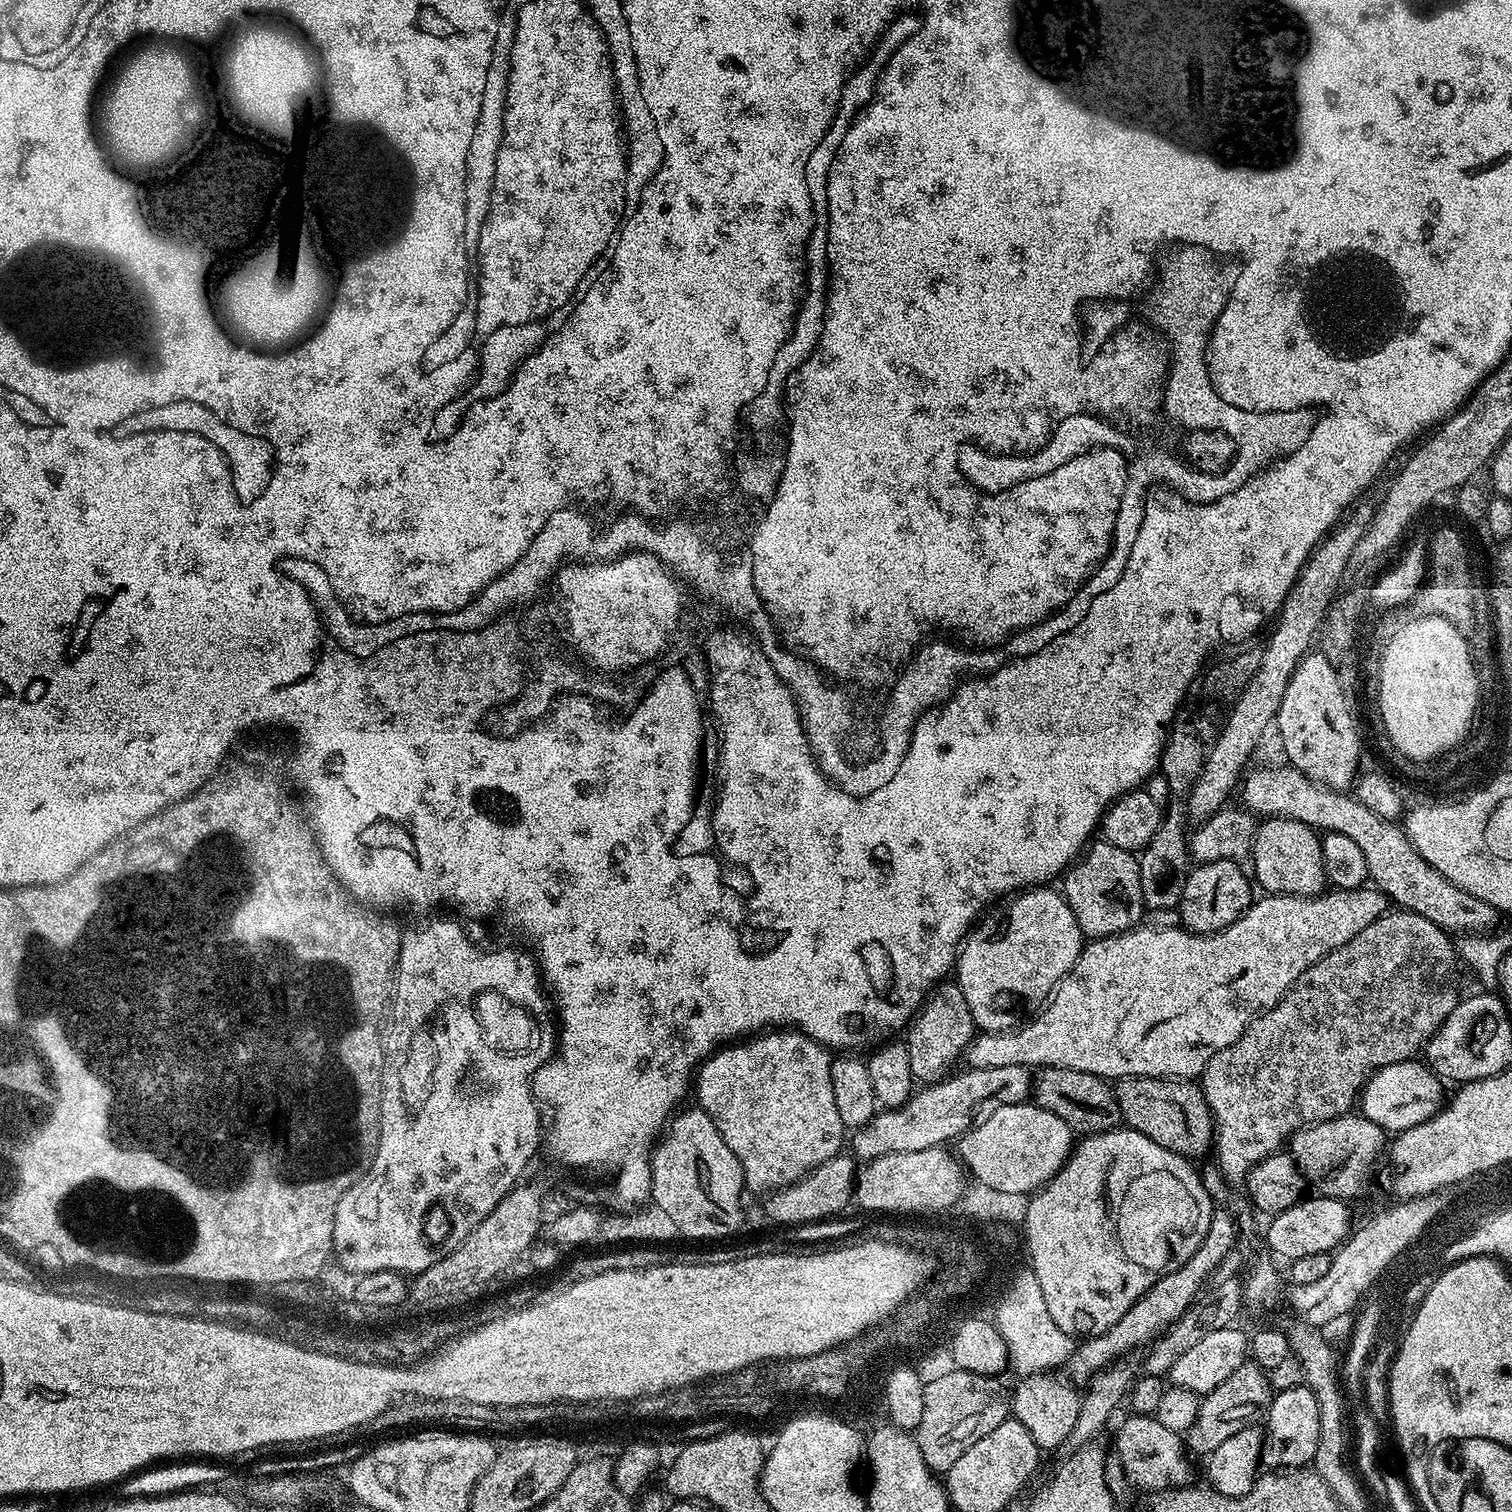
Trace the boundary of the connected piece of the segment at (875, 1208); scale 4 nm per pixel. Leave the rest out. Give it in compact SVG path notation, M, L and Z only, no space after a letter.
M947 1147L887 1152L857 1171L854 1200L868 1212L944 1212L953 1209L966 1187L966 1172Z

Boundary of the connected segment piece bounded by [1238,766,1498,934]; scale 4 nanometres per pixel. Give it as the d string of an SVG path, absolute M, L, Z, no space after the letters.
M1283 767L1252 768L1243 777L1238 795L1244 799L1243 807L1247 811L1264 818L1285 816L1309 824L1321 833L1346 834L1346 838L1351 838L1362 849L1369 881L1397 909L1422 914L1422 918L1430 918L1434 926L1449 934L1487 934L1497 927L1496 908L1442 878L1442 874L1438 874L1438 870L1434 870L1434 866L1427 864L1422 854L1418 854L1407 832L1397 821L1378 818L1378 814L1362 806L1355 795L1335 792L1333 788L1325 788L1323 784L1306 778L1294 767Z

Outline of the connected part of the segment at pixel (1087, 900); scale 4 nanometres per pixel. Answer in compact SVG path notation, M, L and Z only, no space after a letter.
M1103 838L1087 845L1086 851L1063 873L1062 895L1085 937L1117 936L1137 927L1146 916L1142 898L1140 861L1133 853L1110 845Z

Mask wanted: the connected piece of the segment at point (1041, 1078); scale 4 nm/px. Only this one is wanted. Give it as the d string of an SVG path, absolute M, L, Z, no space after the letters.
M1041 1068L1035 1073L1036 1081L1032 1084L1031 1099L1039 1108L1050 1110L1062 1118L1072 1127L1073 1133L1091 1134L1094 1132L1109 1132L1111 1128L1121 1127L1120 1107L1116 1101L1113 1085L1102 1076L1086 1074L1082 1070L1070 1070L1069 1068Z

